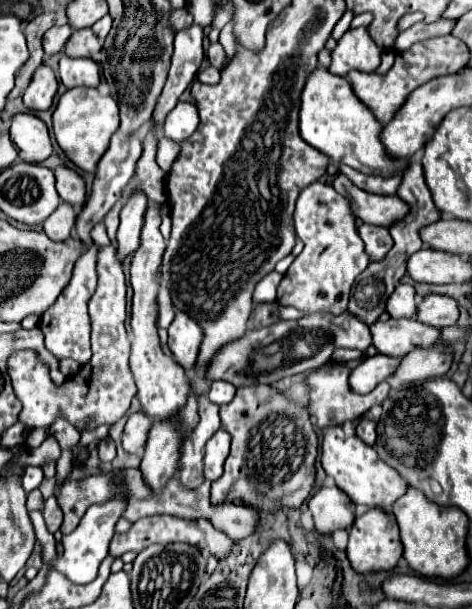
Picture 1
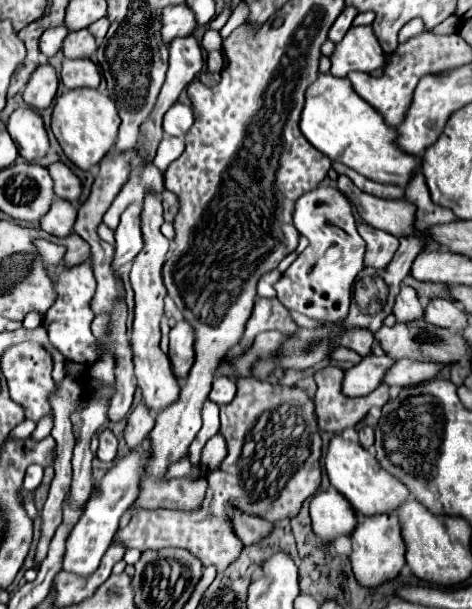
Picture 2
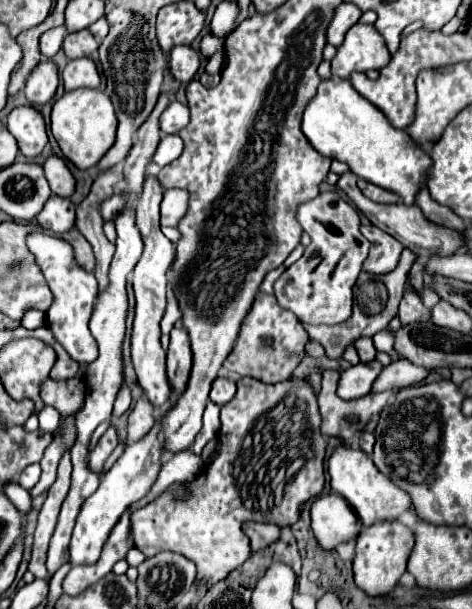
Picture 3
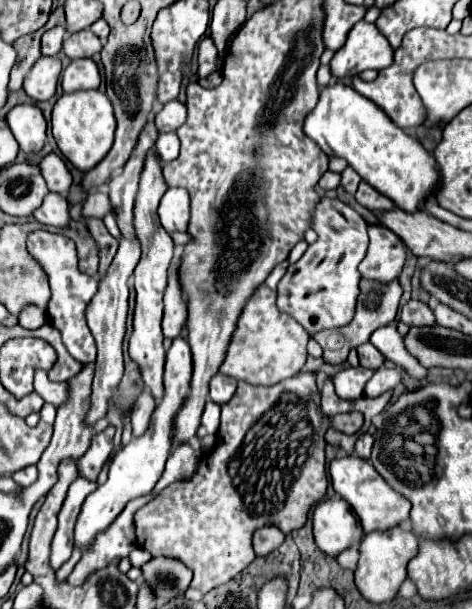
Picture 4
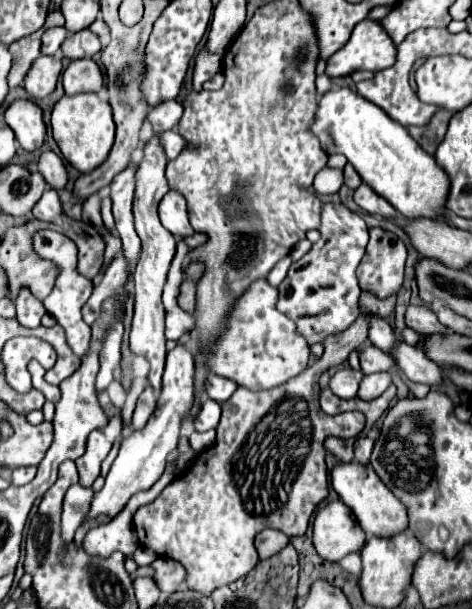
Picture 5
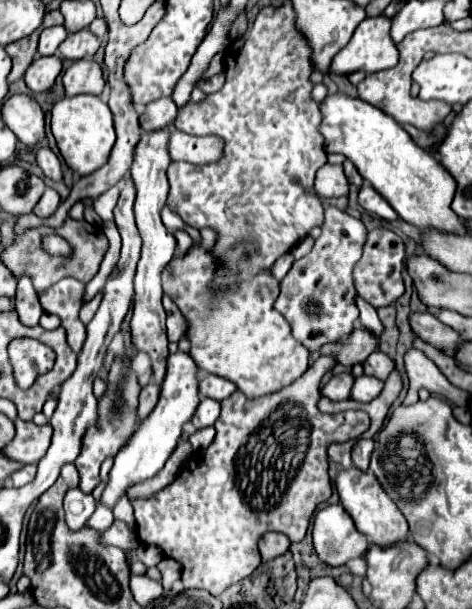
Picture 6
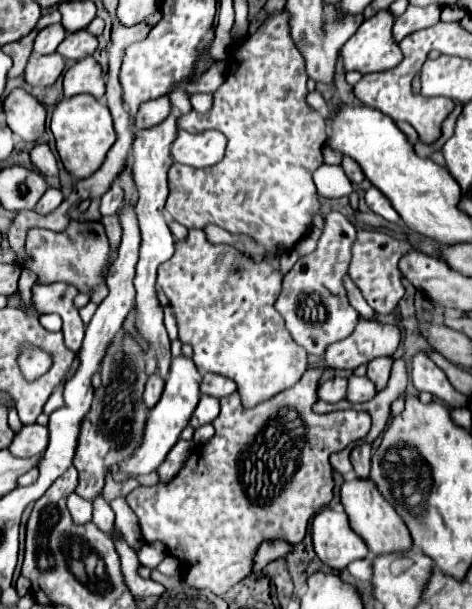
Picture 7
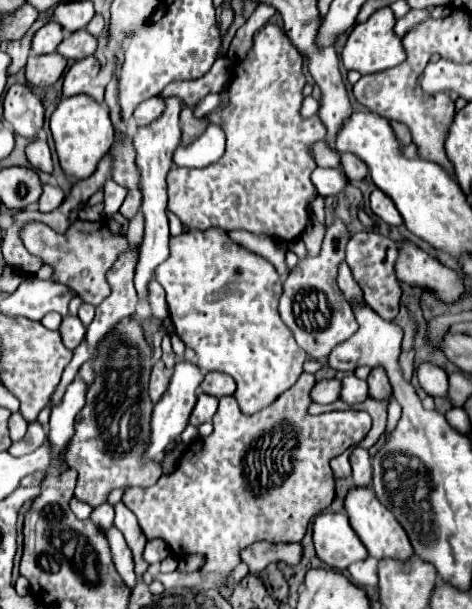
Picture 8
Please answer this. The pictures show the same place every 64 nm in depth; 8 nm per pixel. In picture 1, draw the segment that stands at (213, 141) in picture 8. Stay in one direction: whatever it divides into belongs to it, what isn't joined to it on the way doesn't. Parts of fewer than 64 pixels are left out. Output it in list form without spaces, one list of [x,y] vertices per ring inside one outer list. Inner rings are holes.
[[[162,136],[160,142],[158,142],[158,154],[156,154],[158,166],[164,172],[170,172],[170,168],[174,164],[174,160],[178,158],[178,154],[180,154],[180,144],[176,144],[176,142],[172,142],[172,140],[168,140],[168,138]]]

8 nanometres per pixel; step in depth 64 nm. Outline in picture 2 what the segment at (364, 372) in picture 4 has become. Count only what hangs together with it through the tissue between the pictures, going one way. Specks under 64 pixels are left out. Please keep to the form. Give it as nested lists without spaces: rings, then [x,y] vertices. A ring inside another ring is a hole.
[[[366,356],[360,364],[346,370],[344,376],[344,394],[348,396],[366,396],[382,384],[386,370],[394,364],[388,356]]]

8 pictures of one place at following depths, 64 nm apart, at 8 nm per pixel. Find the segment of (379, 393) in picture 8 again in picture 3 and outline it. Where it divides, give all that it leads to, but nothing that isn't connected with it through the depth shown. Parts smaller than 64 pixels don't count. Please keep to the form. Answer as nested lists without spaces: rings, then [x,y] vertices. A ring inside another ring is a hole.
[[[362,336],[362,338],[354,340],[352,344],[354,344],[354,348],[358,350],[358,356],[360,356],[362,362],[370,362],[370,360],[374,360],[374,356],[376,356],[376,348],[374,348],[372,338]]]

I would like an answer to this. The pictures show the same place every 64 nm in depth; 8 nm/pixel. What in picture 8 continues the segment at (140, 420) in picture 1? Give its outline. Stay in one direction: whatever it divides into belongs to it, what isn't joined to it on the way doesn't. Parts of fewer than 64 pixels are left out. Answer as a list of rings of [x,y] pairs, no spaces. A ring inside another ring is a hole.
[[[156,362],[152,368],[152,374],[150,374],[150,388],[148,388],[148,396],[152,402],[158,402],[162,398],[162,394],[168,388],[168,382],[170,380],[168,380],[168,374],[164,372],[164,364]]]

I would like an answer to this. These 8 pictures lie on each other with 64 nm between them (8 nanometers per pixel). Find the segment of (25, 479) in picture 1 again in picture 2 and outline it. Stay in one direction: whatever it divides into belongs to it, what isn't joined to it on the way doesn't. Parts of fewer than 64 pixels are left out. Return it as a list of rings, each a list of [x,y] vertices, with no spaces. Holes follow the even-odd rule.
[[[32,464],[28,470],[26,470],[26,476],[24,476],[24,490],[26,492],[34,492],[38,486],[40,486],[40,482],[42,482],[42,466],[36,466],[36,464]]]

